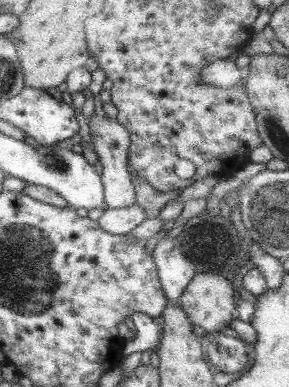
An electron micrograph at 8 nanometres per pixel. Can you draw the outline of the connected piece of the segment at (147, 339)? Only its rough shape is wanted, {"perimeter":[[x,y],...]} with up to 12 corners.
{"perimeter":[[136,311],[129,317],[136,338],[126,342],[123,358],[132,352],[154,350],[160,343],[160,326]]}

